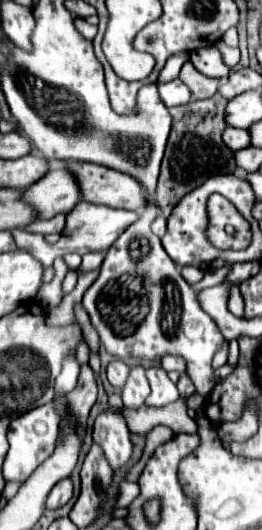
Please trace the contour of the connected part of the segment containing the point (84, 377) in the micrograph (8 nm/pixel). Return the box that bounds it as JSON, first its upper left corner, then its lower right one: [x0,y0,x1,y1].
[68,364,96,432]

